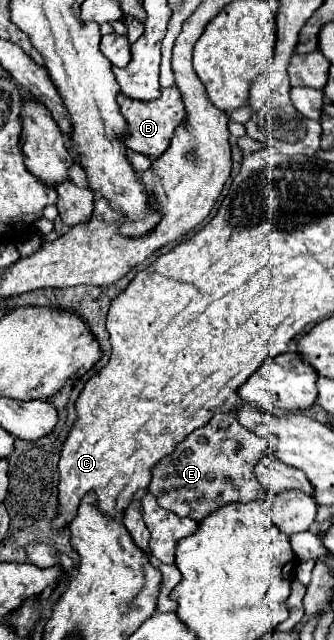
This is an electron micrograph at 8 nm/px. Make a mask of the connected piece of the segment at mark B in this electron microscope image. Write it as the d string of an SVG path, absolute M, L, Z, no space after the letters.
M176 87L162 89L162 95L158 97L158 101L136 101L136 99L126 99L124 95L118 95L118 105L122 115L128 121L126 147L150 159L160 157L168 149L174 129L184 121L184 105L180 99L180 91Z

